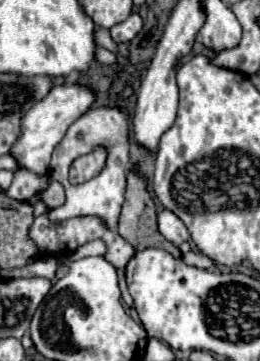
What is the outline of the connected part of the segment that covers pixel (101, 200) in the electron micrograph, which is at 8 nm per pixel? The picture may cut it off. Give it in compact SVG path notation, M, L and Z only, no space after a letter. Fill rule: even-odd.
M101 107L101 109L89 109L85 115L81 115L65 133L65 137L57 143L51 165L49 165L49 175L57 179L67 193L67 201L57 207L47 211L47 217L51 223L61 223L71 217L99 217L103 225L109 231L117 229L117 219L121 213L121 205L125 199L125 177L129 169L129 141L127 141L127 115L121 109L111 109L111 107ZM97 145L105 145L109 151L107 165L105 169L91 181L83 185L71 185L67 179L69 173L69 163L77 159L79 155L85 155L87 151L93 151Z

